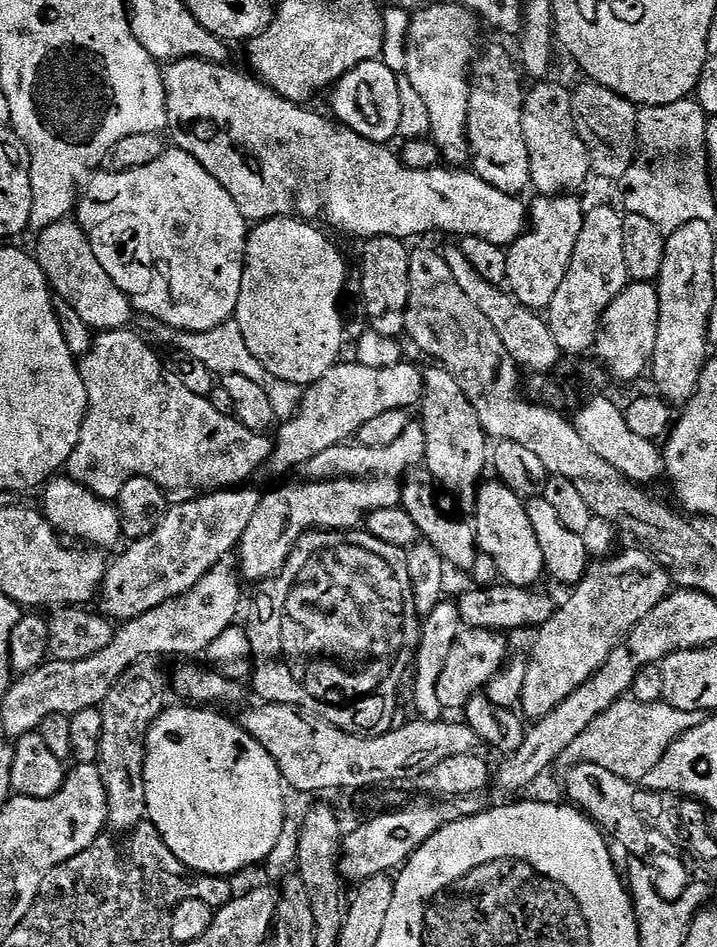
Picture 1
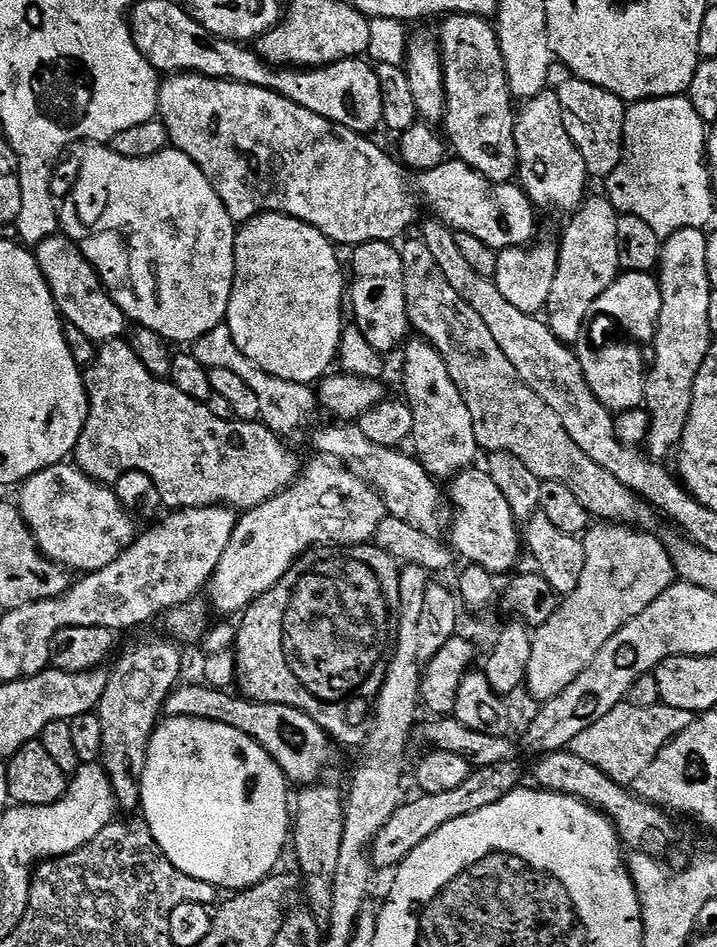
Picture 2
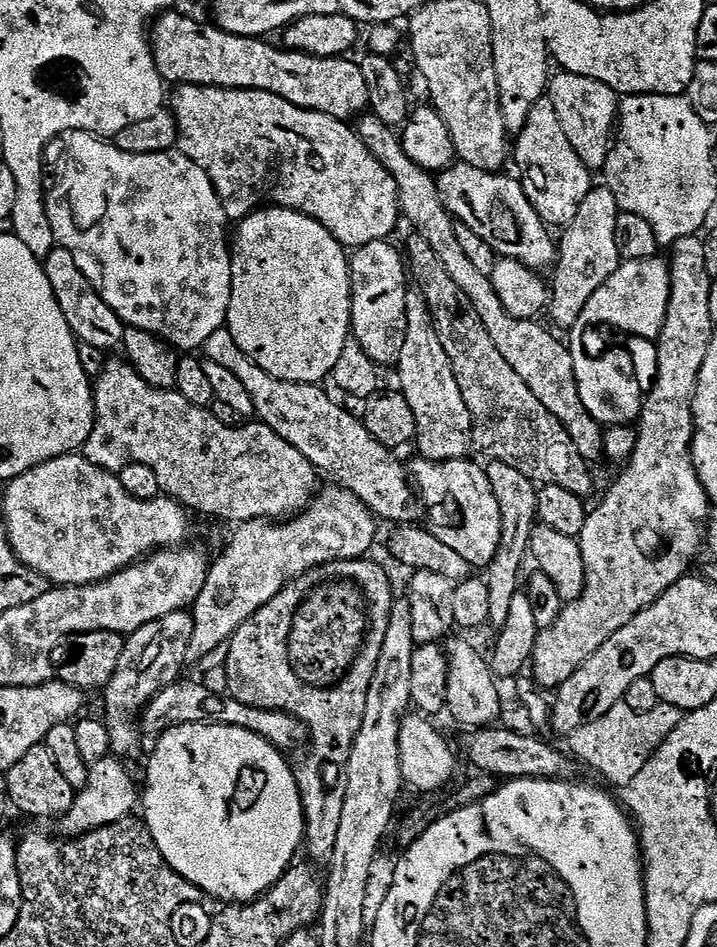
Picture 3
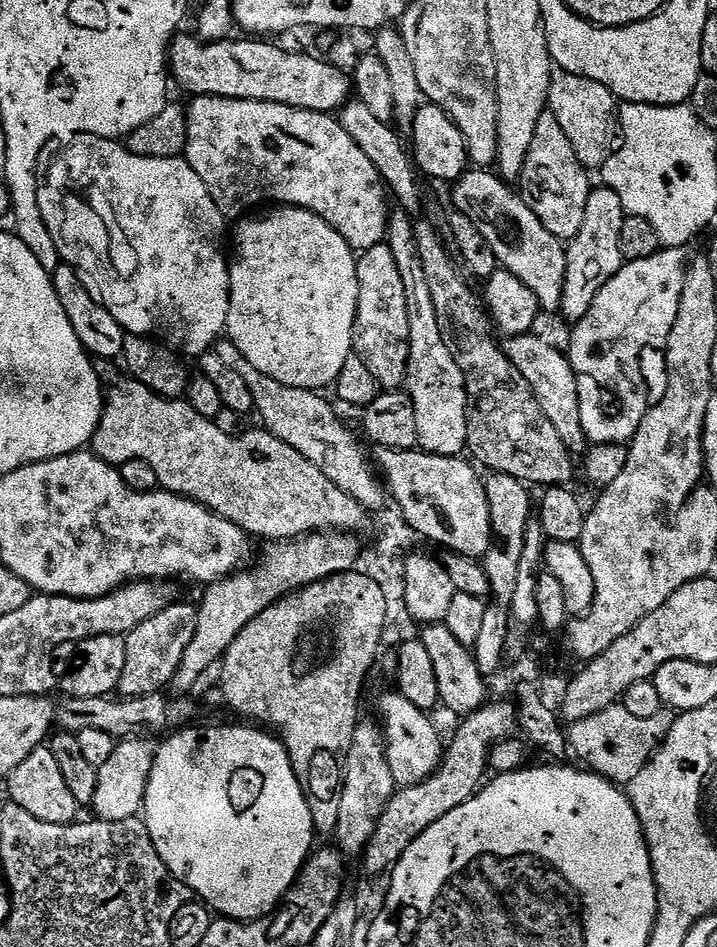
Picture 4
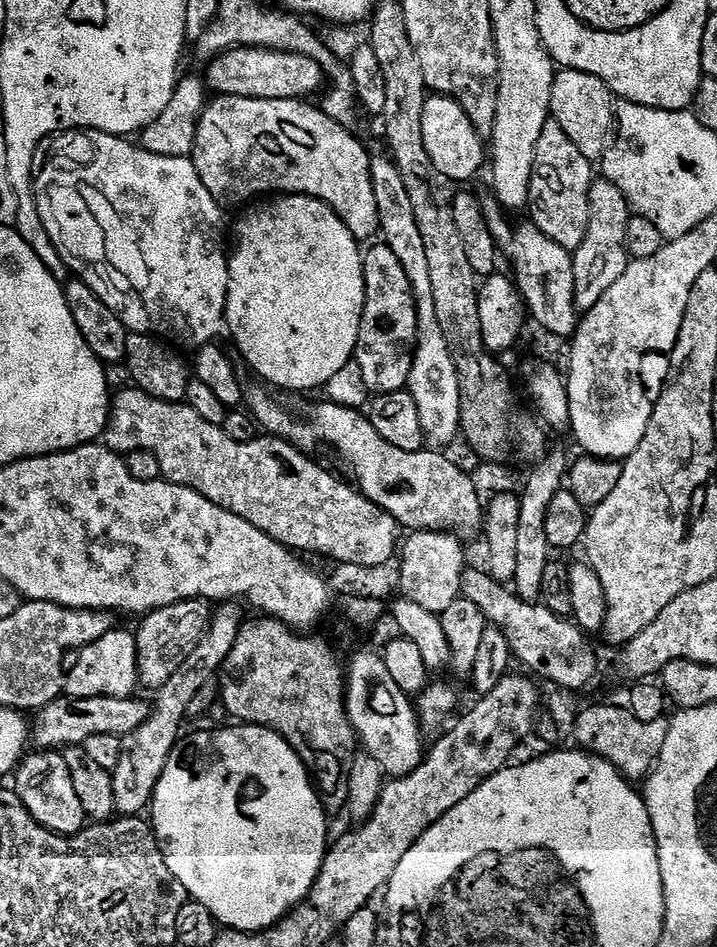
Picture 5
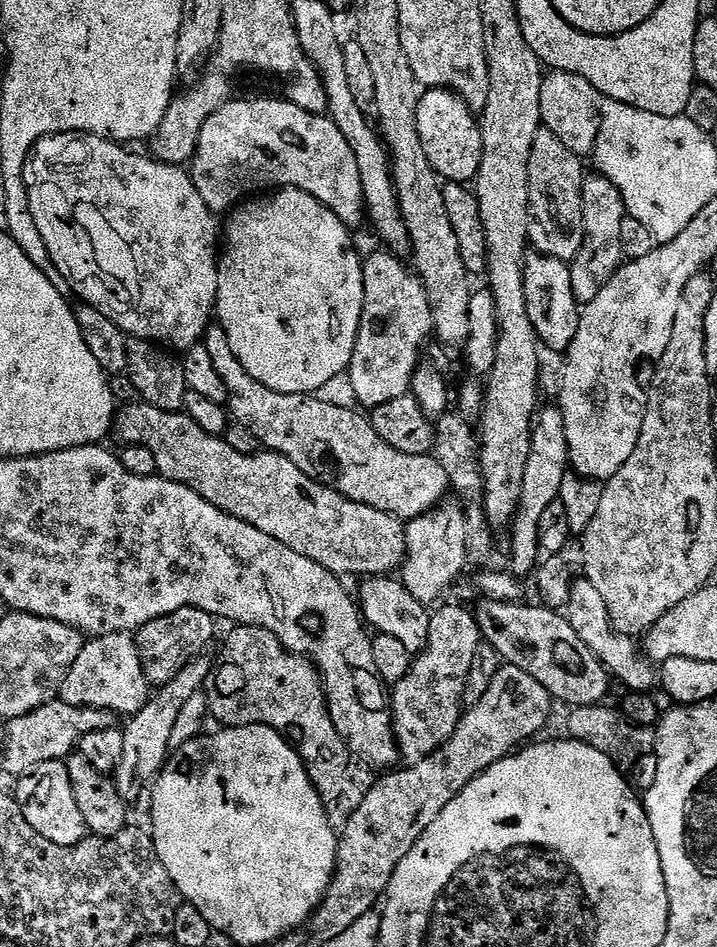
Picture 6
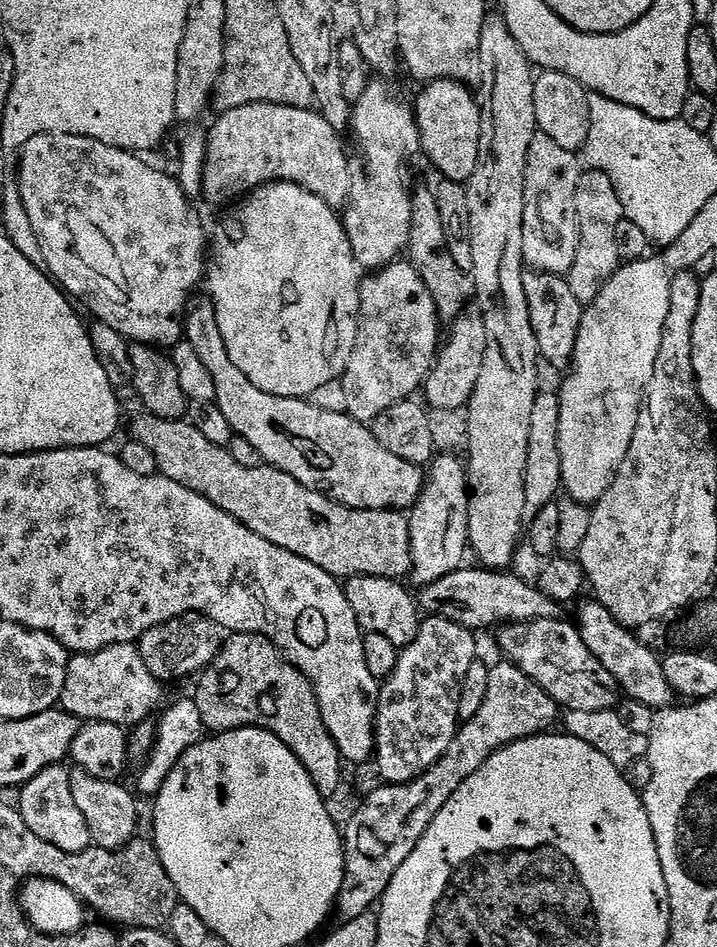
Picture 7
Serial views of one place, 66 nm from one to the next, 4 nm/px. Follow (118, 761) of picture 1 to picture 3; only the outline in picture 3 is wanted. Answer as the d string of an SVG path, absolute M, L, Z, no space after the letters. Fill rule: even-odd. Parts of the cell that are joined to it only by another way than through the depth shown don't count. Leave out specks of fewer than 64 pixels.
M187 611L166 614L154 622L146 622L125 639L118 666L103 689L104 712L108 725L108 746L111 755L129 758L140 752L140 736L128 725L128 719L139 713L153 696L181 679L180 667L192 644L192 617ZM108 715L108 716L107 716Z

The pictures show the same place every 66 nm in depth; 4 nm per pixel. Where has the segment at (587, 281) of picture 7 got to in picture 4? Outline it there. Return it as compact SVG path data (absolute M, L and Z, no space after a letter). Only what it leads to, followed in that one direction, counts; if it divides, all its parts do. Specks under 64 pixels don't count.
M603 186L593 187L586 202L586 214L578 234L567 245L568 265L559 311L569 322L583 318L598 290L624 267L626 261L620 249L620 235L626 213L618 194Z

